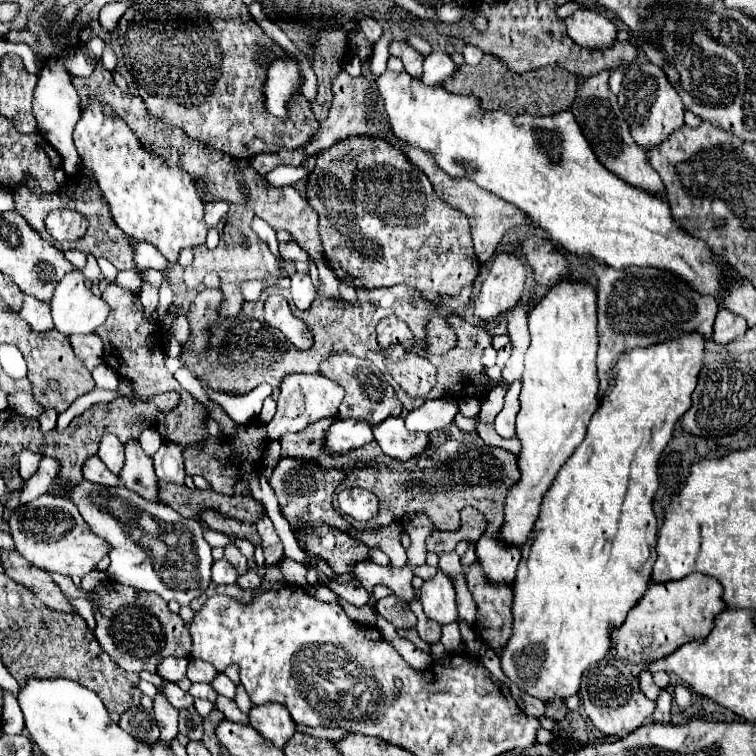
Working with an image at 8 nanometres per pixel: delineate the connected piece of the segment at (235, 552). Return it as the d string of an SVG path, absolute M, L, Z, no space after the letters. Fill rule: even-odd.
M228 544L228 546L224 548L224 558L236 568L238 576L242 576L242 574L248 572L248 562L246 562L246 558L240 554L240 550L238 550L234 544Z

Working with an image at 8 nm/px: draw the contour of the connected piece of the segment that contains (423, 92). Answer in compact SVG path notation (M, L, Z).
M384 72L374 82L384 100L390 128L400 140L432 152L436 164L450 176L470 178L480 188L514 204L530 216L530 226L546 232L554 244L562 246L570 254L592 256L600 264L618 270L626 266L650 266L674 272L678 278L686 280L686 284L696 288L698 294L714 296L714 300L722 304L734 282L734 268L726 260L718 258L702 240L686 234L670 216L670 206L662 196L628 186L622 178L610 174L608 168L604 168L594 156L570 112L548 116L524 114L516 118L504 112L484 112L474 96L458 96L446 92L442 86L426 86L408 72Z

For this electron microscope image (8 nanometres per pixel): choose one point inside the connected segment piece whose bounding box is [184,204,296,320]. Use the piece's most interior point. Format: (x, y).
(235, 264)

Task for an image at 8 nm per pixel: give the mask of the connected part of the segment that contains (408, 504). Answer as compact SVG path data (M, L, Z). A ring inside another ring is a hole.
M310 424L310 428L286 434L280 438L282 456L288 458L310 458L320 460L324 468L342 468L346 472L346 480L338 484L336 492L346 486L358 486L378 494L378 514L368 522L350 522L358 530L388 526L390 522L402 520L406 514L414 510L422 510L430 516L438 530L458 530L460 528L460 510L466 506L476 508L488 520L488 536L500 532L504 520L504 500L506 492L516 484L518 458L502 448L494 448L482 444L478 434L464 434L464 440L456 440L448 434L448 440L442 440L440 434L432 434L434 440L428 452L420 458L400 462L392 458L382 458L382 450L376 442L356 448L354 452L346 452L342 456L330 456L322 448L322 426ZM478 442L478 444L476 444Z

